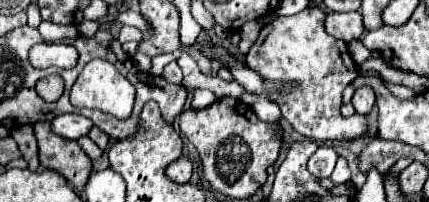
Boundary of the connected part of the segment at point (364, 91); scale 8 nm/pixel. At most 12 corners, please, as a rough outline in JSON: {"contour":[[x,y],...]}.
{"contour":[[371,87],[355,89],[351,99],[359,115],[367,115],[375,105]]}

